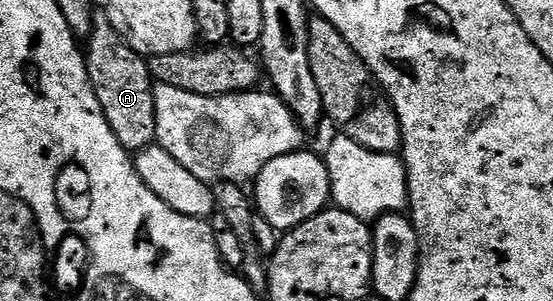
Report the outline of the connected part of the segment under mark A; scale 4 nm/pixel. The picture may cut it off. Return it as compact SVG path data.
M103 16L97 17L91 23L88 40L88 46L86 42L88 79L114 136L118 136L118 144L122 144L122 148L129 152L145 150L147 146L156 142L156 113L154 112L154 92L152 91L154 83L148 71L145 55L139 54L134 47L129 46L110 24L110 20Z

